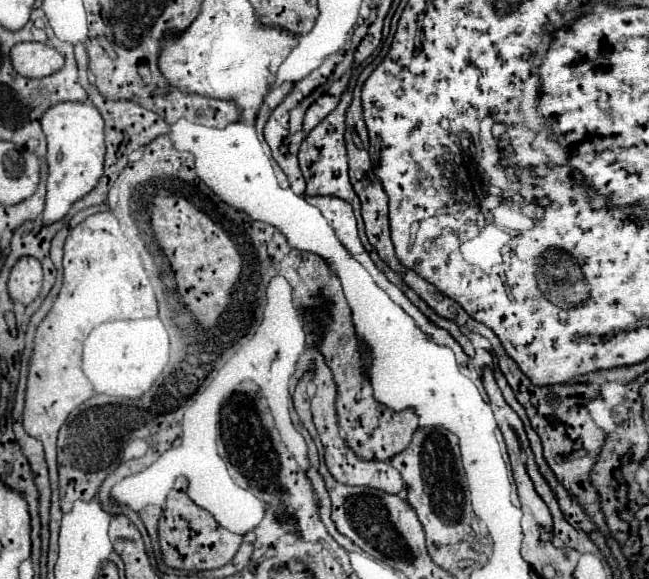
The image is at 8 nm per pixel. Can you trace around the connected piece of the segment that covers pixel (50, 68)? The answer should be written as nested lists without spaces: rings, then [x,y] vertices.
[[[18,43],[14,45],[12,65],[22,77],[46,77],[62,69],[64,57],[44,43]]]

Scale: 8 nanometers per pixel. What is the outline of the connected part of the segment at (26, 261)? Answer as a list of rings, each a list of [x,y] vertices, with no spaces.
[[[22,257],[12,267],[10,279],[8,279],[8,291],[12,301],[18,303],[32,303],[42,287],[42,265],[34,257]]]

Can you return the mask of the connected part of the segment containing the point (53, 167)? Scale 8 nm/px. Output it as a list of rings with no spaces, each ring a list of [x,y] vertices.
[[[66,101],[48,109],[40,123],[48,139],[46,207],[42,213],[42,225],[50,225],[64,219],[72,203],[88,195],[100,181],[104,165],[104,121],[92,103]]]

